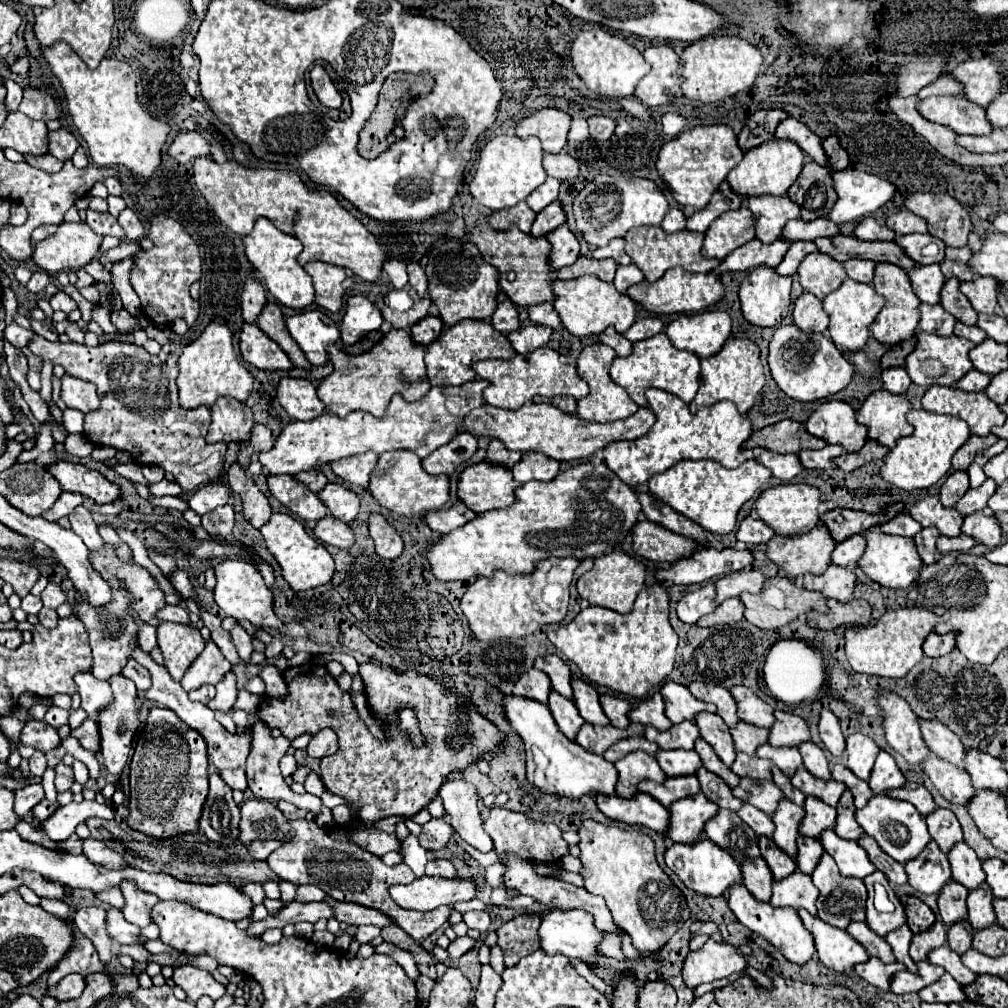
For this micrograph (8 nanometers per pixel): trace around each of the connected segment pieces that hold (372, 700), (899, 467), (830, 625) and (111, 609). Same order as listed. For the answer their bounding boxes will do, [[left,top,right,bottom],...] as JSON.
[[259,661,505,823],[881,409,997,491],[807,599,871,631],[73,543,167,679]]

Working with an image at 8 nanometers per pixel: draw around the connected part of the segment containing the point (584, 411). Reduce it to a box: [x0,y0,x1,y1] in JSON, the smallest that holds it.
[575,345,639,423]

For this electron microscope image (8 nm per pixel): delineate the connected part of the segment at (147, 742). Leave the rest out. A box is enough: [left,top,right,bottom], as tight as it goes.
[127,707,209,839]

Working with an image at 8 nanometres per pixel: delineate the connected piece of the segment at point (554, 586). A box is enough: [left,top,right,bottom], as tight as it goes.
[461,557,581,641]

